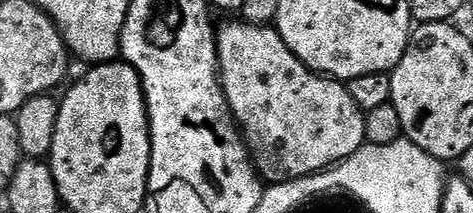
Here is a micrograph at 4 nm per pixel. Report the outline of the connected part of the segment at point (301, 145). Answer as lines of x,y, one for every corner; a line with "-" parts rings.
236,21
218,28
219,74
227,93
231,115
238,123
243,142
251,152
256,171
268,184
293,181
317,174
343,162
365,145
364,111
349,97
338,79
324,77
306,67
285,45
274,26
258,27

